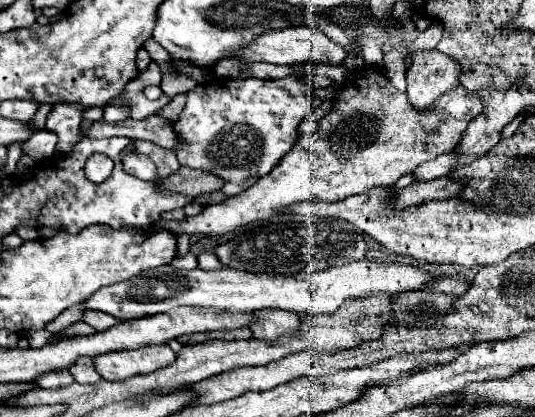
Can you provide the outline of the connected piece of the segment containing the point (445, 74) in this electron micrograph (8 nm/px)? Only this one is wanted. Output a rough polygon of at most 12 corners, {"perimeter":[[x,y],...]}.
{"perimeter":[[416,50],[408,98],[426,110],[460,86],[460,64],[440,50]]}

